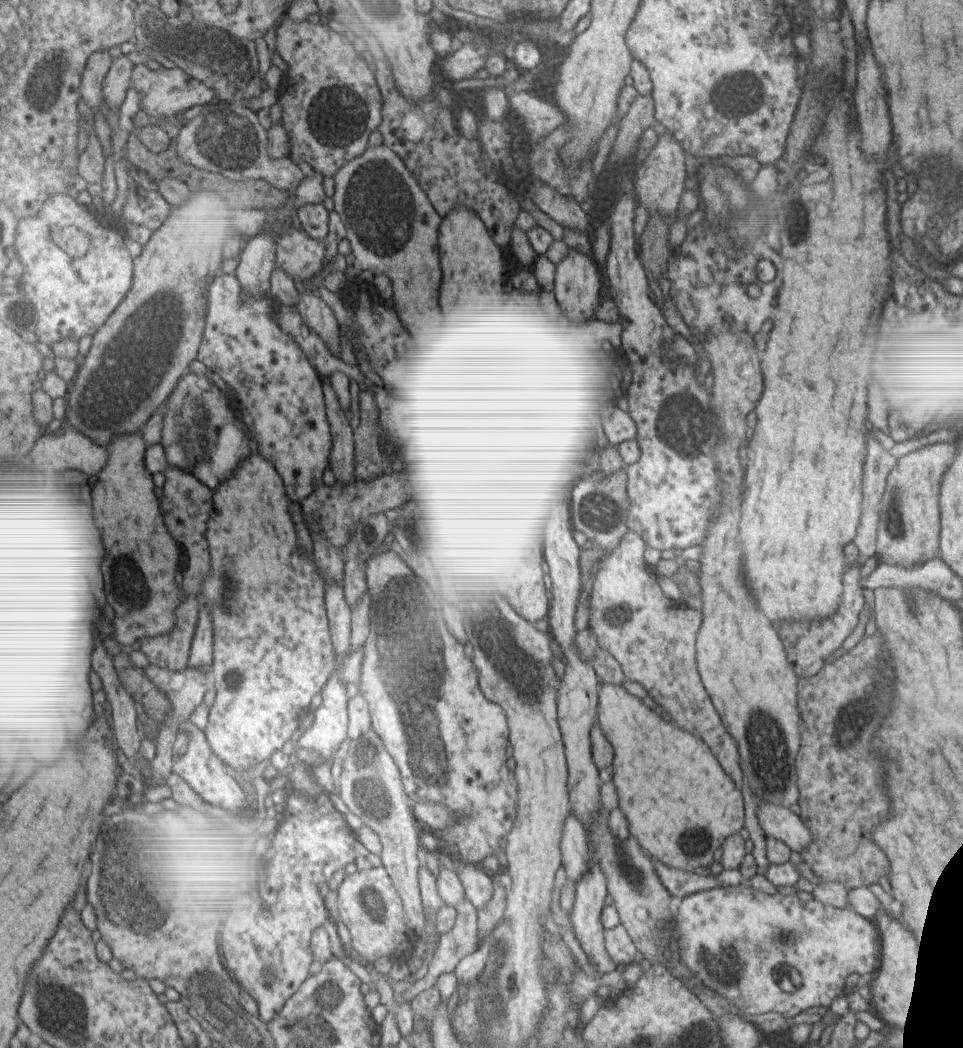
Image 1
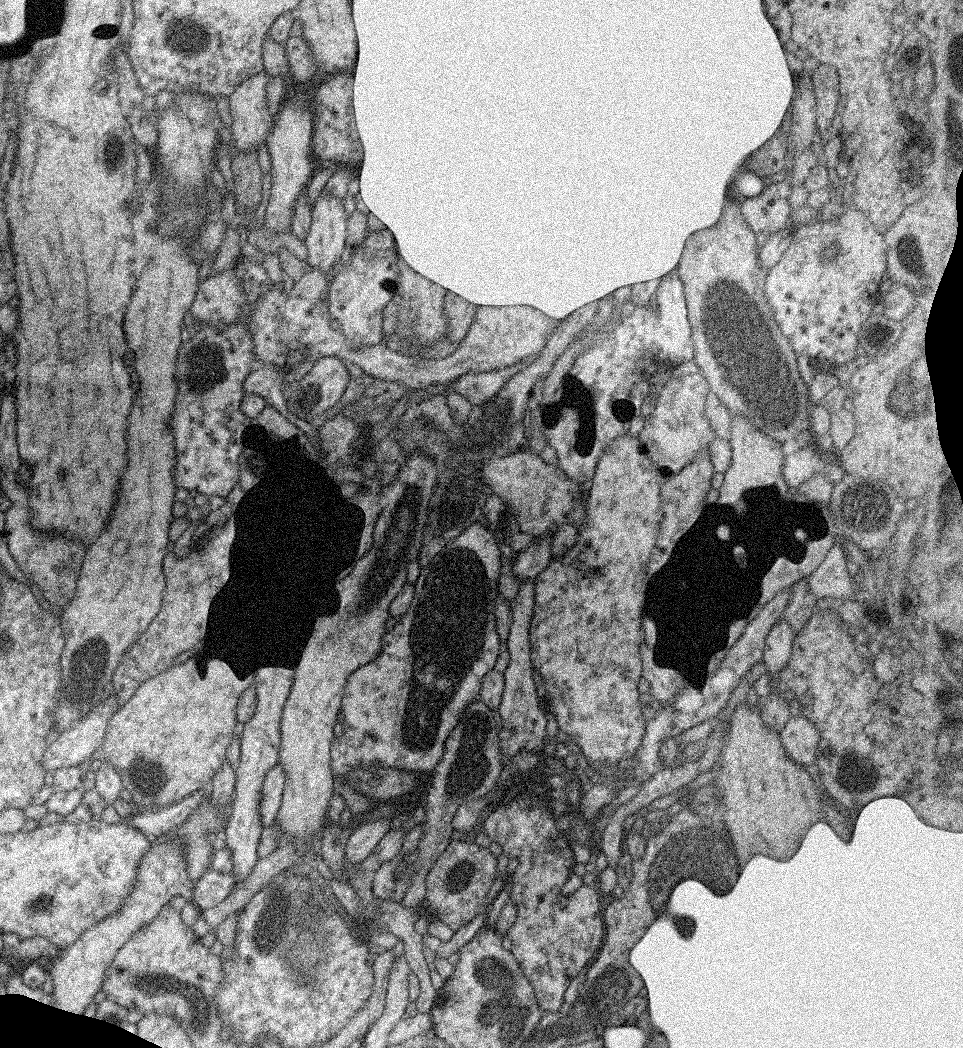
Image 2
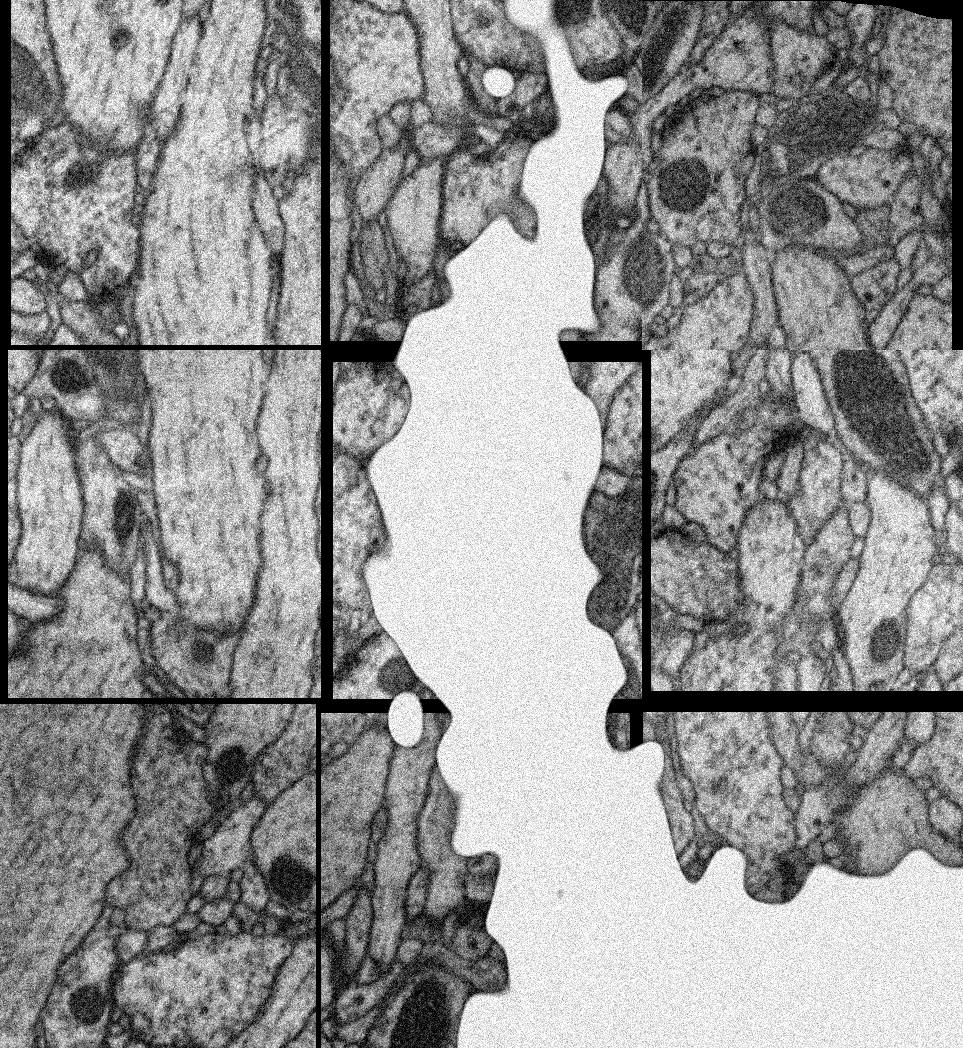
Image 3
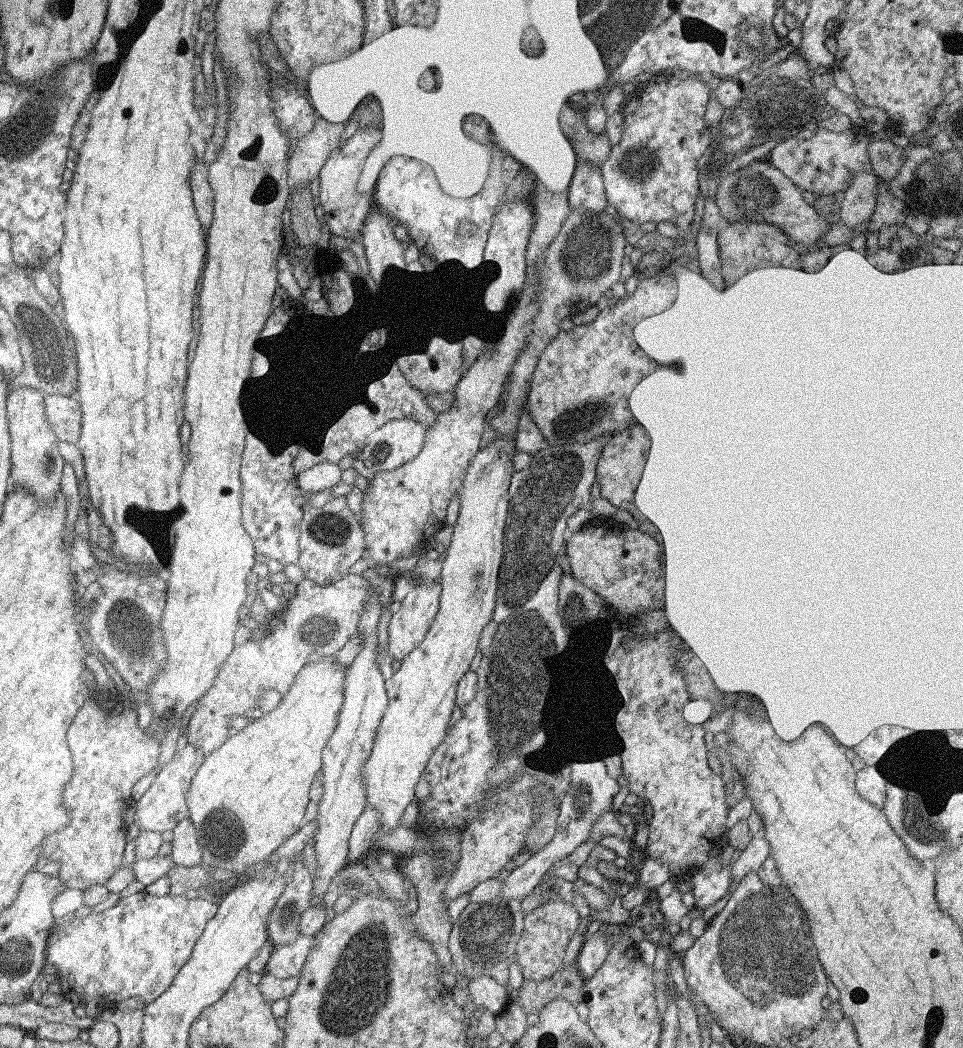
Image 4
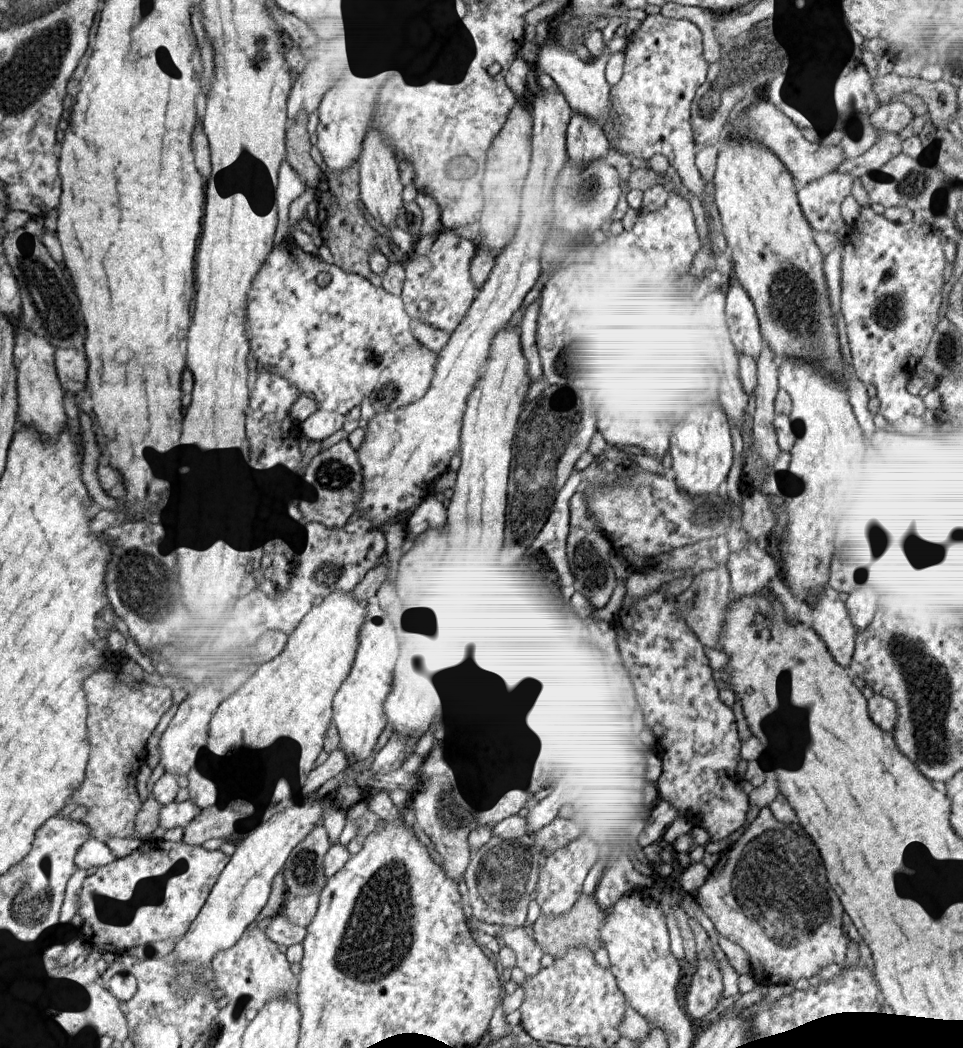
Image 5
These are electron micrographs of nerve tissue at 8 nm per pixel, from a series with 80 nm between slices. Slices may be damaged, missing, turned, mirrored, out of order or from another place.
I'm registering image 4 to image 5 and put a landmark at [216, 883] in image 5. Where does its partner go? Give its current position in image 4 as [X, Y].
[201, 937]

